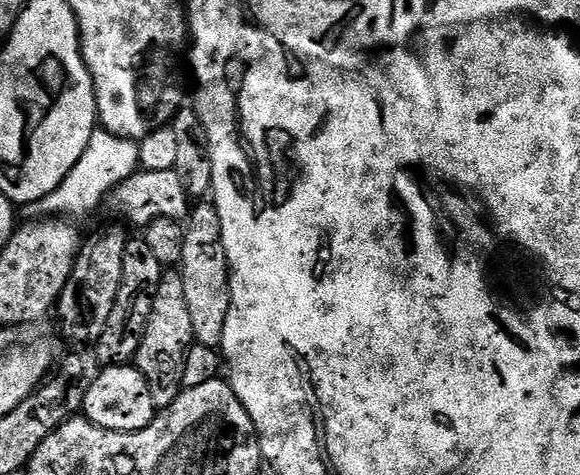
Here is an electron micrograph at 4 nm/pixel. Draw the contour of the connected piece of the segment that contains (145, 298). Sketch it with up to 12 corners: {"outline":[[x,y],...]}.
{"outline":[[130,239],[123,282],[95,349],[101,368],[132,365],[163,265]]}

